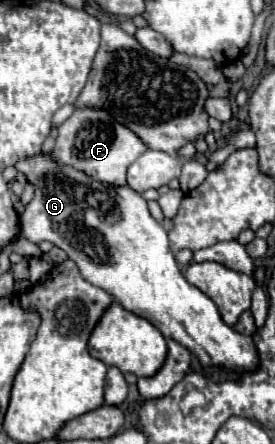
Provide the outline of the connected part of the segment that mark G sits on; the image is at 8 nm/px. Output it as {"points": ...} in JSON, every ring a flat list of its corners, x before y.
{"points":[[36,154,36,156,24,158,16,162,16,168,26,176,26,180,34,186,34,192,36,192,34,200,26,206,20,218,20,228,24,238,28,238,34,244,48,240,54,246,62,248,68,254,68,258,78,264,80,274,90,284,100,286,102,290,112,294,120,306,152,322,166,338,172,338,184,344,190,352,198,356,198,360,204,366,222,364,236,372,248,372,256,368,258,354,256,354,252,336,240,334,234,328,226,326,220,318,216,304,196,286,186,282,168,246,168,234,150,216,148,204,142,198,142,194,134,192,128,186,106,186,86,176,84,172,58,162,52,154]]}

